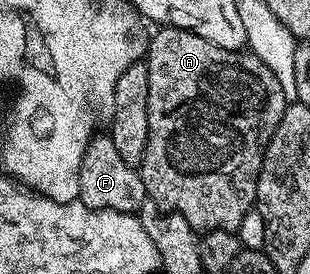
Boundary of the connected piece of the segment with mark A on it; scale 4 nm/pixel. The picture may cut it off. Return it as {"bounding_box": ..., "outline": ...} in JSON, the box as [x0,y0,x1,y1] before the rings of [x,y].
{"bounding_box":[139,26,287,232],"outline":[[[163,26],[156,31],[158,34],[148,39],[145,66],[149,70],[147,84],[147,152],[143,156],[139,167],[141,179],[145,185],[145,193],[156,202],[162,210],[174,210],[191,224],[195,232],[222,230],[225,226],[232,226],[236,232],[240,228],[243,218],[249,210],[254,209],[256,203],[256,186],[253,184],[253,174],[245,174],[245,170],[253,170],[249,162],[257,162],[257,154],[253,154],[253,142],[245,142],[249,138],[249,130],[257,126],[257,122],[241,122],[241,114],[279,114],[284,116],[287,99],[283,88],[279,88],[279,80],[275,80],[270,68],[252,52],[245,50],[228,50],[211,44],[211,40],[203,40],[203,36],[195,36],[190,30],[180,30],[174,26]]]}

